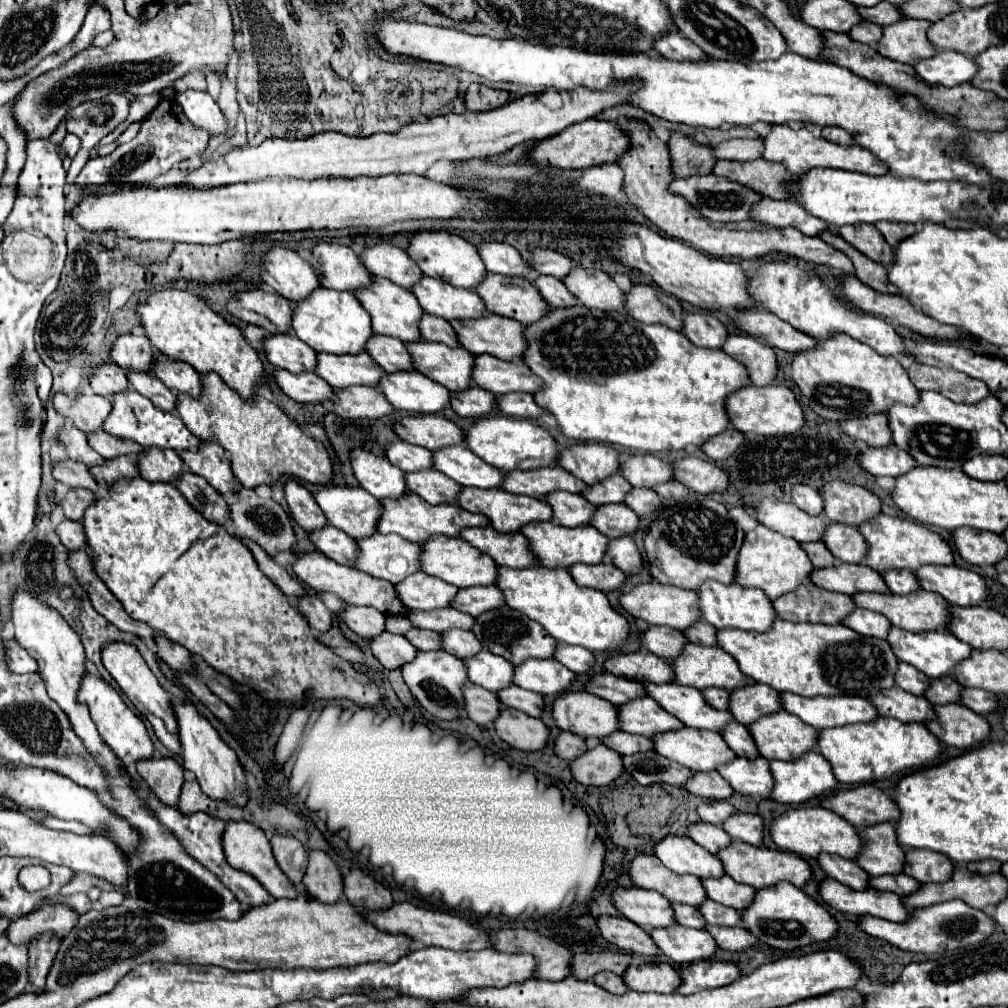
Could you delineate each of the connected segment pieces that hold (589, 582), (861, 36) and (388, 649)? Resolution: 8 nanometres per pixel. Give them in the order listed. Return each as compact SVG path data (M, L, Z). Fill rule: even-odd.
M603 562L603 564L597 564L597 566L577 564L577 566L569 568L569 572L579 586L601 590L601 592L617 590L625 582L623 570L617 570L617 566L613 566L611 562Z
M859 22L849 30L849 36L863 44L877 44L881 40L881 34L883 26L877 26L875 22Z
M389 632L379 634L371 640L371 648L375 658L389 670L401 668L405 662L411 662L417 656L417 650L403 636L393 636Z

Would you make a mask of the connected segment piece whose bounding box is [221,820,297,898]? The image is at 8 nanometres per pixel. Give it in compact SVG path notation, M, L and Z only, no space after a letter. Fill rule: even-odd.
M245 820L227 822L221 844L223 844L223 852L225 852L227 862L237 870L243 870L243 872L249 872L251 876L255 876L273 898L295 898L297 896L297 888L291 886L289 878L279 870L275 856L271 852L271 844L261 828L253 826L251 822L245 822Z

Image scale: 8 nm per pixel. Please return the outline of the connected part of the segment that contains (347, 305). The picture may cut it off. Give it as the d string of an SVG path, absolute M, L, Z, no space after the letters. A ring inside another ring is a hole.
M329 288L315 290L307 300L295 304L293 322L295 334L309 344L315 352L331 352L331 354L359 354L365 352L365 342L373 336L369 312L363 310L361 302L353 292L337 292Z

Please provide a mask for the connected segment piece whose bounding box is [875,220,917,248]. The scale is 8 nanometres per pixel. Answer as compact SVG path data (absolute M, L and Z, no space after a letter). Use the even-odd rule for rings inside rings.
M875 222L875 228L885 236L885 240L889 242L891 248L897 246L897 242L901 242L903 238L907 238L909 234L915 234L915 226L913 224L903 224L903 222Z

